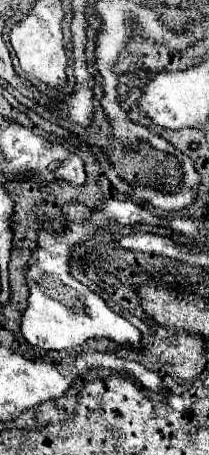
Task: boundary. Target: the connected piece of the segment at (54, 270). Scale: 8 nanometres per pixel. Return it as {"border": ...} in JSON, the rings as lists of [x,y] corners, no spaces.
{"border":[[[71,224],[65,234],[51,234],[45,230],[39,234],[39,246],[33,252],[25,272],[31,296],[21,322],[23,336],[29,344],[43,350],[67,350],[85,344],[89,338],[103,338],[125,348],[143,350],[141,332],[129,320],[115,314],[97,292],[89,290],[85,284],[71,276],[71,246],[83,242],[83,236],[75,228],[77,224]]]}

